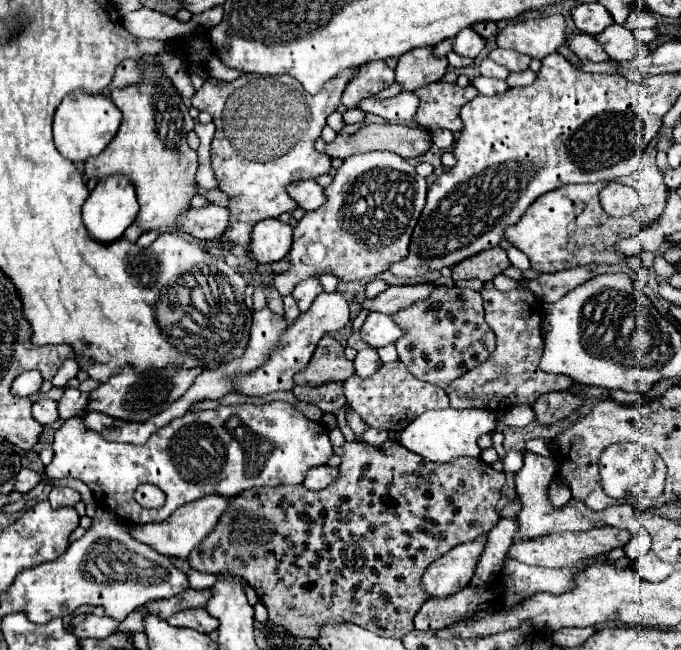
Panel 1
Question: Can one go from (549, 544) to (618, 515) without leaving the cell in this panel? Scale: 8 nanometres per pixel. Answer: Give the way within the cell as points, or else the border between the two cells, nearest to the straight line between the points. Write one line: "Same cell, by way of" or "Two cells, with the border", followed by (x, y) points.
Two cells, with the border (515, 540), (543, 537), (544, 535), (551, 535), (552, 533), (562, 531), (589, 531), (593, 528), (610, 526), (630, 532), (630, 540), (624, 548)

